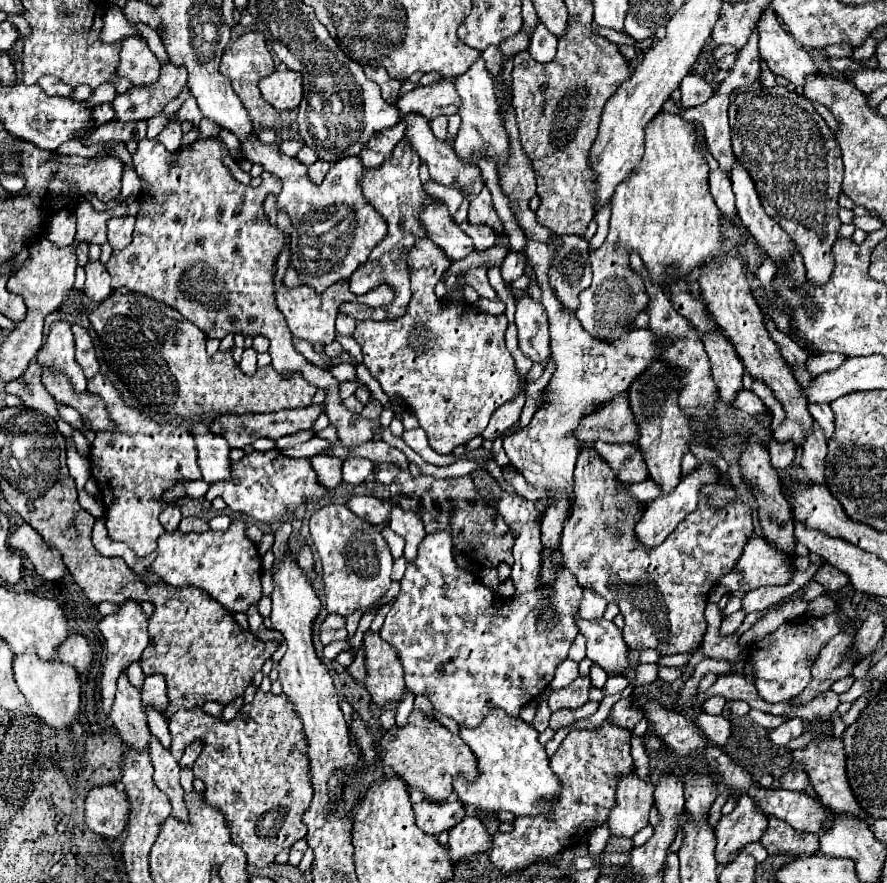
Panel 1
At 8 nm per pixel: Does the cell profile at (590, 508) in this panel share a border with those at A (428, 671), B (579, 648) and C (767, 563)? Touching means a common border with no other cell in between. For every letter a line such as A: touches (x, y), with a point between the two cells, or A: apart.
A: touches (575, 577)
B: apart
C: touches (738, 559)

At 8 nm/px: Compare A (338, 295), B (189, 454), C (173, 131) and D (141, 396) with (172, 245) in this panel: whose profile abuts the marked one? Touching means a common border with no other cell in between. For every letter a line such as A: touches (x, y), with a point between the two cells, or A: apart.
A: touches (282, 314)
B: apart
C: touches (163, 145)
D: touches (167, 305)

